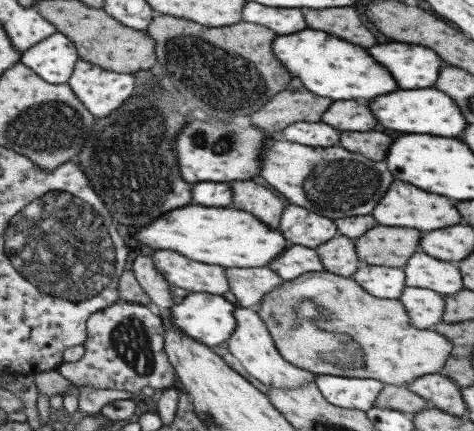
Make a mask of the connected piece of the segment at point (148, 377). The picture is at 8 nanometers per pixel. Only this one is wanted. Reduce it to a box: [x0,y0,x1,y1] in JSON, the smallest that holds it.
[56,299,175,397]

